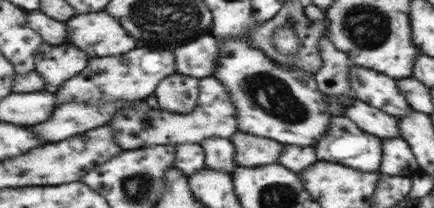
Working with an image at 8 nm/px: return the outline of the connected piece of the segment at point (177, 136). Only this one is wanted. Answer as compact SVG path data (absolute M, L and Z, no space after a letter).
M207 77L201 80L199 106L191 114L173 114L169 110L151 108L147 102L135 104L121 110L111 120L115 128L115 138L124 150L137 150L151 146L178 145L181 143L202 143L206 138L221 137L231 139L239 130L237 109L233 105L230 90L218 79Z

